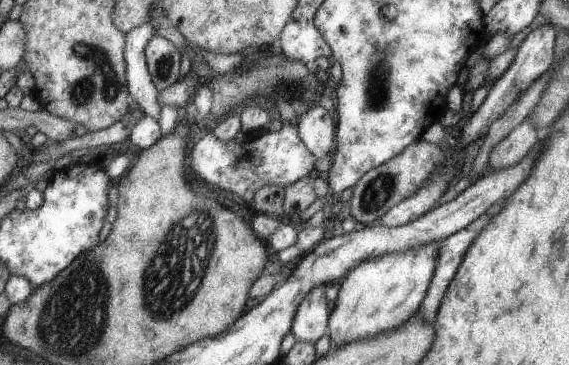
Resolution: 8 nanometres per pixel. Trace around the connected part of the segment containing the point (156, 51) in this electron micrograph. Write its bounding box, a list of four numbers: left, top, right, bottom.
[146,33,181,91]

